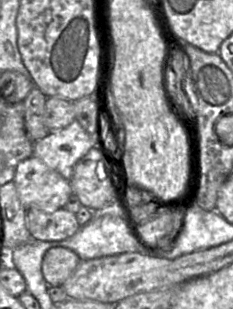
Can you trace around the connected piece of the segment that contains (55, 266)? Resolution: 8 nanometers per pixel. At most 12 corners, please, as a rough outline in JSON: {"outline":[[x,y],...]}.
{"outline":[[50,248],[42,261],[49,286],[60,287],[74,273],[79,256]]}

